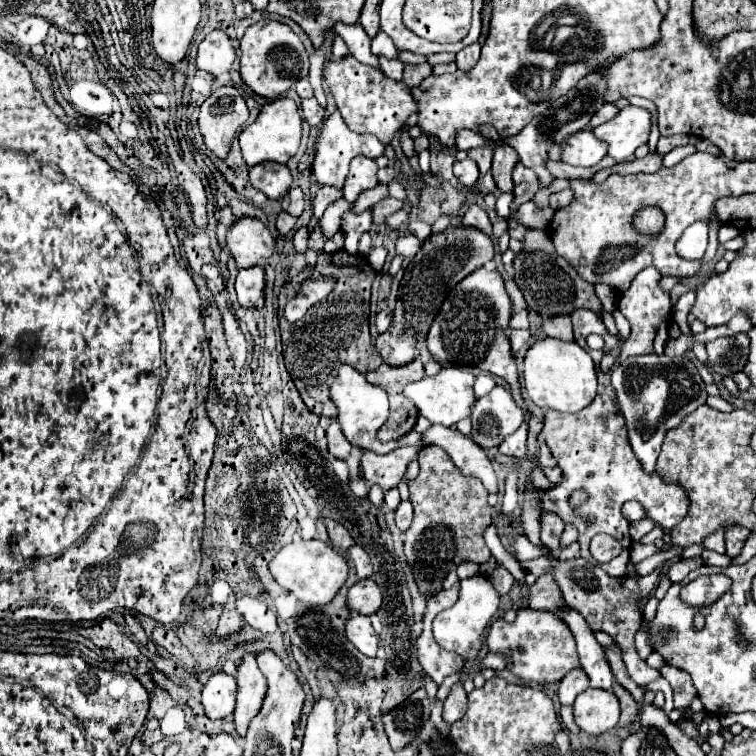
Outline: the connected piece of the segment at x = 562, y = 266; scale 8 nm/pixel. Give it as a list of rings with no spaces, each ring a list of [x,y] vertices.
[[[527,231],[523,251],[515,257],[515,283],[519,285],[529,311],[539,315],[573,313],[575,309],[593,309],[601,315],[601,301],[595,297],[593,285],[583,281],[575,269],[557,255],[551,237],[545,231]]]

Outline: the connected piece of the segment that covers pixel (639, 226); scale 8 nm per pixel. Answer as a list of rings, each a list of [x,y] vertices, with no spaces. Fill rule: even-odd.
[[[641,207],[633,217],[633,229],[639,235],[657,237],[665,229],[665,213],[659,207]]]

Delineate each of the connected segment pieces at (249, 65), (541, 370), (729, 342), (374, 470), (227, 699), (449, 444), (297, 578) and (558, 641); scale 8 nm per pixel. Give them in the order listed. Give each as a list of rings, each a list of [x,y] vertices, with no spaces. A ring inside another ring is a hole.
[[[261,19],[251,25],[239,41],[241,45],[241,77],[261,97],[277,99],[309,73],[309,53],[293,29],[281,21]]]
[[[553,337],[539,339],[527,349],[523,363],[525,363],[525,369],[523,369],[525,389],[529,399],[537,407],[545,411],[555,409],[565,413],[577,413],[595,399],[597,377],[595,377],[593,359],[575,341],[561,341]]]
[[[739,333],[735,337],[723,337],[707,343],[709,365],[715,373],[727,377],[741,371],[749,357],[749,337]]]
[[[399,447],[393,453],[377,455],[373,451],[363,451],[361,469],[367,485],[379,485],[383,491],[397,487],[403,473],[407,471],[407,463],[417,459],[417,447]]]
[[[223,671],[213,673],[201,691],[201,703],[205,707],[205,715],[209,719],[223,719],[233,713],[235,705],[235,677]]]
[[[433,425],[429,431],[425,431],[423,441],[425,441],[425,445],[443,447],[451,455],[455,467],[463,475],[473,475],[473,477],[481,479],[481,483],[489,489],[489,493],[497,493],[495,471],[493,471],[491,459],[483,447],[477,447],[477,443],[473,443],[459,431],[439,427],[439,425]]]
[[[309,539],[309,541],[291,541],[279,549],[279,553],[269,561],[269,571],[275,577],[275,581],[291,591],[299,601],[309,603],[309,605],[325,605],[329,603],[339,587],[347,579],[347,561],[327,543],[319,539]]]
[[[519,609],[517,619],[513,623],[505,623],[505,619],[493,621],[487,631],[485,645],[491,653],[501,653],[507,657],[507,669],[519,677],[523,683],[555,683],[559,681],[569,669],[581,667],[575,639],[569,627],[555,617],[551,611],[535,611],[535,609]]]

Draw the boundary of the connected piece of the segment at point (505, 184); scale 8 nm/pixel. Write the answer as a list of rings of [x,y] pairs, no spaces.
[[[509,145],[505,147],[499,147],[493,155],[493,167],[491,167],[491,173],[493,173],[493,179],[497,183],[497,189],[501,193],[513,193],[513,181],[511,181],[511,173],[513,173],[513,167],[515,163],[519,161],[517,157],[517,151],[511,149]]]

